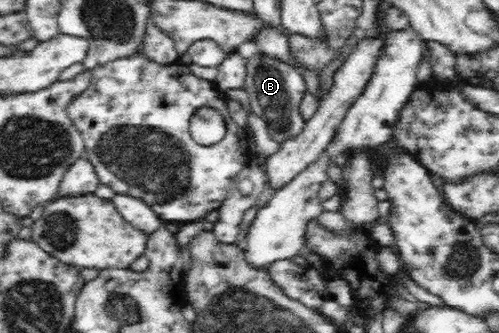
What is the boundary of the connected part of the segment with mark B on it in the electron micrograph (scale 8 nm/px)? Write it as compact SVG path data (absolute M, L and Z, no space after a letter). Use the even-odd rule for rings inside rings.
M262 51L243 58L243 64L245 64L243 89L249 94L252 113L266 120L273 139L281 142L289 135L301 131L304 119L297 111L297 103L299 97L307 90L307 83L297 67Z

